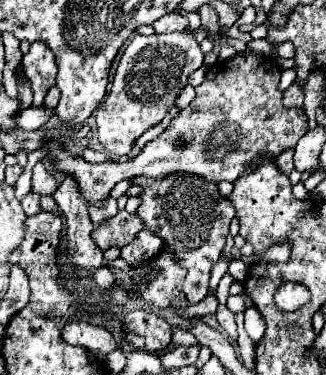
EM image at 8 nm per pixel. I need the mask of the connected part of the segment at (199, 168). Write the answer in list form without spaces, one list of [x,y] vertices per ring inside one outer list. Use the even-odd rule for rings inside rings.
[[[251,51],[237,53],[233,59],[217,61],[205,75],[205,81],[195,87],[197,95],[171,125],[141,153],[125,163],[93,165],[81,157],[73,157],[61,147],[51,147],[49,157],[57,171],[75,175],[83,197],[93,205],[109,195],[115,183],[127,177],[153,177],[165,179],[173,173],[193,173],[209,179],[211,183],[235,181],[255,155],[277,157],[281,151],[291,149],[307,133],[305,109],[285,109],[281,103],[279,85],[281,71],[269,55],[255,55]]]

